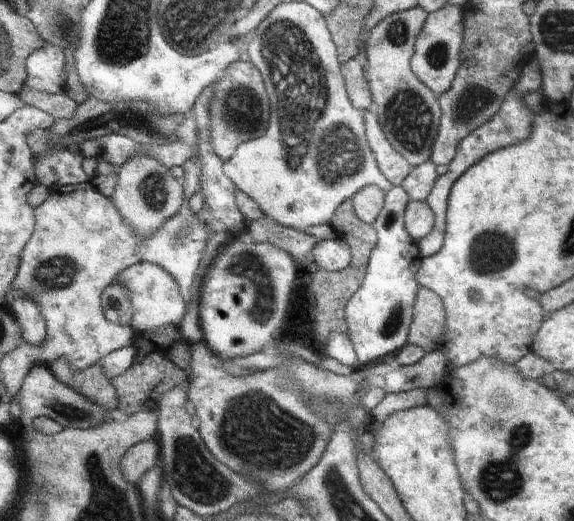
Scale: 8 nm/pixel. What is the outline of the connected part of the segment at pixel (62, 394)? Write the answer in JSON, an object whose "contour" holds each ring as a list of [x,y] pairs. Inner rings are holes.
{"contour":[[[34,365],[24,377],[24,382],[18,391],[22,413],[19,416],[24,428],[32,428],[36,417],[46,416],[55,420],[64,429],[90,430],[108,421],[123,421],[126,417],[121,410],[104,410],[102,406],[90,402],[82,394],[74,392],[70,386],[62,384],[54,376],[48,365]]]}

